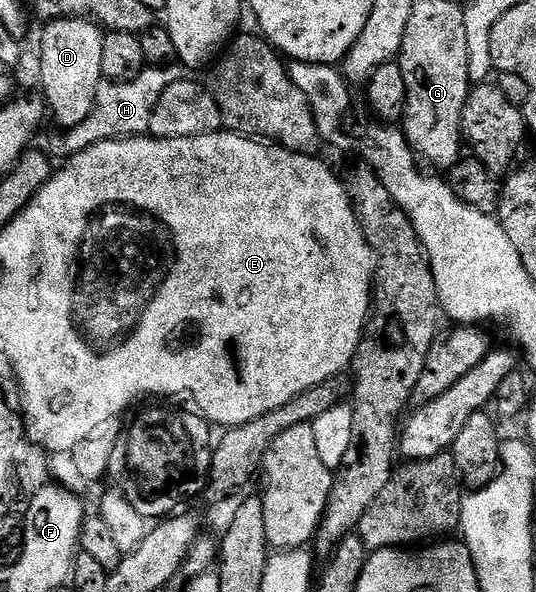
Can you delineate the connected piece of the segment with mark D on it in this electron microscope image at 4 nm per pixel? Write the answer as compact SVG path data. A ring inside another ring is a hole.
M63 17L51 20L47 24L44 36L40 39L40 79L45 102L51 118L52 115L62 129L76 129L76 126L85 124L95 105L98 87L104 80L101 73L102 51L105 32L93 20L87 17Z

